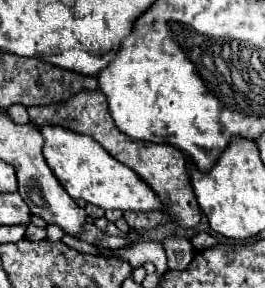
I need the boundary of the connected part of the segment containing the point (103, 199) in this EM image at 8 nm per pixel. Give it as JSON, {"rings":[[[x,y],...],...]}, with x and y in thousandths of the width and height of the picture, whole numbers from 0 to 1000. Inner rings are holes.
{"rings":[[[223,434],[155,441],[170,503],[162,538],[200,608],[223,622],[238,656],[275,691],[321,691],[389,726],[457,726],[457,733],[608,733],[608,698],[585,684],[585,663],[540,635],[540,622],[442,552],[426,552],[358,483],[291,469]]]}

